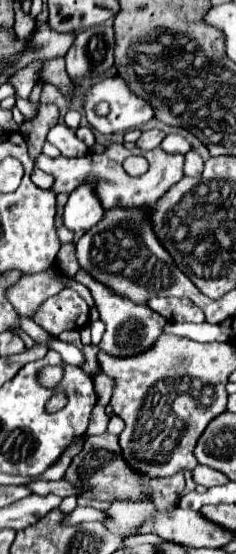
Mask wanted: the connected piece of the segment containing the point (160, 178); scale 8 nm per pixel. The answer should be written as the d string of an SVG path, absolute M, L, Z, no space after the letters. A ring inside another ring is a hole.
M115 143L115 145L109 145L107 151L101 153L101 155L87 153L83 157L71 157L71 159L63 157L63 155L55 157L55 159L51 159L47 155L41 155L37 159L37 167L41 167L45 173L55 177L55 183L51 187L53 193L71 193L83 183L93 183L95 185L95 195L99 197L103 209L109 211L109 209L115 209L115 207L133 209L133 207L153 205L175 183L181 181L181 177L183 177L183 155L171 155L171 153L165 153L159 147L151 149L151 151L141 151L141 149L131 151L131 149L125 149L123 145ZM133 153L143 155L149 161L149 171L145 175L141 175L141 177L131 177L123 169L123 161Z

